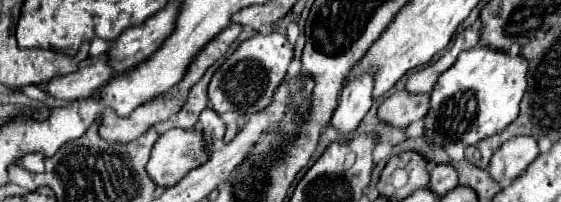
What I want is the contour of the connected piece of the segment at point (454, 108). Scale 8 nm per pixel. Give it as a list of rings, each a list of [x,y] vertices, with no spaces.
[[[473,47],[461,53],[451,69],[447,69],[433,93],[431,109],[425,117],[425,135],[433,145],[461,141],[477,145],[481,139],[503,131],[519,115],[519,103],[527,91],[529,61],[523,55],[509,55],[493,47]]]

